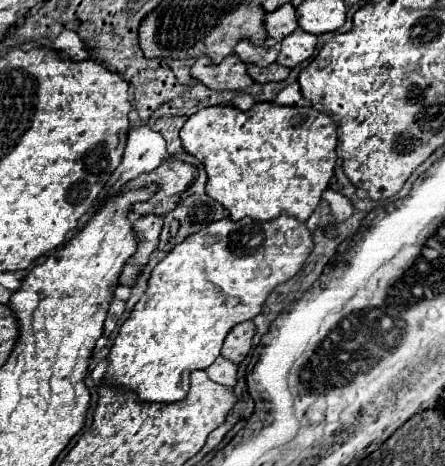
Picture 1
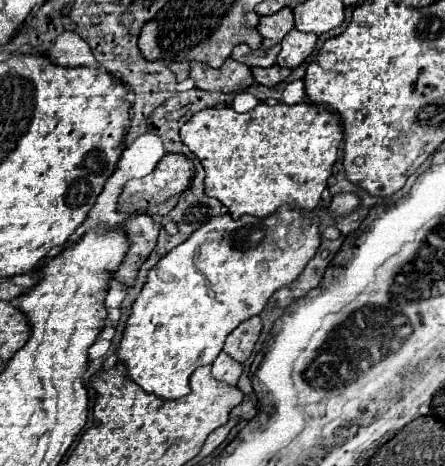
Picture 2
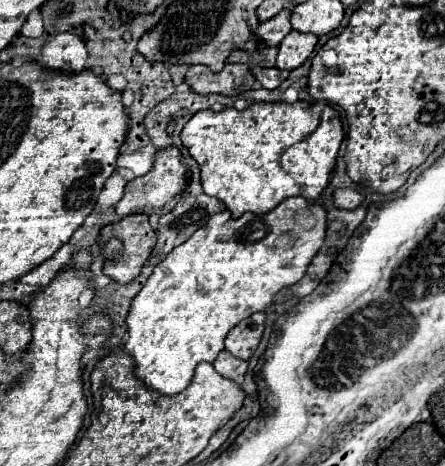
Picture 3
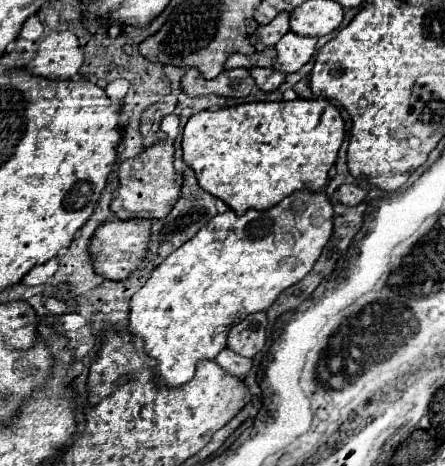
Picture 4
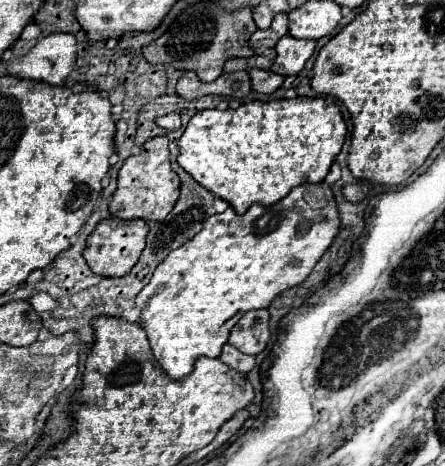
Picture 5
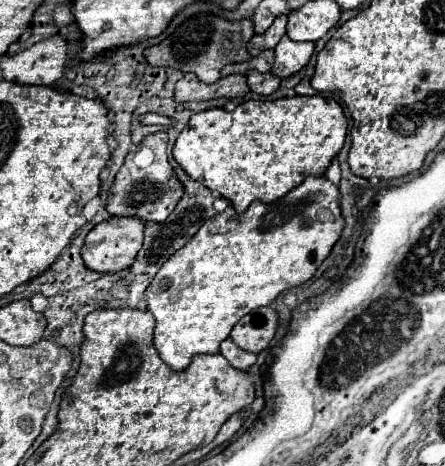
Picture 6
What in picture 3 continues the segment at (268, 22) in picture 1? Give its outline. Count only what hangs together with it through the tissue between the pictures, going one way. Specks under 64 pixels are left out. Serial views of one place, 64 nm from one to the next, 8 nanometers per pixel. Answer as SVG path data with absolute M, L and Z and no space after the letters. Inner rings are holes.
M282 10L278 16L274 16L272 20L268 22L260 22L258 30L256 30L256 36L258 36L259 50L263 49L264 42L266 46L278 46L280 40L292 30L290 26L290 10Z

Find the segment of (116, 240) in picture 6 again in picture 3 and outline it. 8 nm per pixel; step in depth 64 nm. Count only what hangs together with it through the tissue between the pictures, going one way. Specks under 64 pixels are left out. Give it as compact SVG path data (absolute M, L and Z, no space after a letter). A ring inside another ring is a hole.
M132 214L120 222L104 226L100 230L98 244L104 244L110 238L118 238L122 242L122 250L116 260L104 262L102 272L120 284L128 284L140 274L140 268L148 260L156 242L156 232L152 230L148 216Z

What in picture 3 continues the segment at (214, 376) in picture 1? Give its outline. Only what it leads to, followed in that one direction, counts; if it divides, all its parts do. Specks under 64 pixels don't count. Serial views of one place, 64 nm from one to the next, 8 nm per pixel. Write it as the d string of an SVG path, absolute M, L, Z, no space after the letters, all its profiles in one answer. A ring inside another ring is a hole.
M222 350L222 352L218 354L216 362L214 362L214 368L216 368L216 372L220 372L224 378L230 378L230 380L242 384L244 374L246 374L246 368L248 368L248 362L244 362L244 360L240 360L240 358L232 356L230 352Z

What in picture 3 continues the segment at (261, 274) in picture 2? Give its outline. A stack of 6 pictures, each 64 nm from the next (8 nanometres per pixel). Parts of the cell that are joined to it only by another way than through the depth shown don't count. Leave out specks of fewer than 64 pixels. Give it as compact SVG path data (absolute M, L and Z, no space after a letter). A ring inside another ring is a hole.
M296 196L296 198L286 198L280 206L276 206L274 210L266 212L266 214L252 214L252 212L246 212L242 214L240 218L232 218L232 214L228 210L224 212L218 212L216 216L212 216L208 220L208 226L196 230L196 234L192 234L192 238L180 246L176 246L152 272L152 276L146 280L144 288L134 296L132 300L132 306L130 306L130 312L126 316L126 324L128 324L128 340L124 344L124 350L134 358L136 362L136 374L138 378L144 380L144 384L152 390L158 390L160 394L180 394L184 388L188 388L190 380L192 380L192 374L194 374L194 368L200 364L200 362L214 362L216 356L224 350L224 338L226 334L244 318L252 316L254 312L262 312L266 310L270 304L272 304L272 298L284 288L284 286L292 286L296 284L304 274L306 274L306 268L308 264L312 262L312 258L318 254L322 242L326 238L326 210L318 204L318 202L308 202L304 196Z

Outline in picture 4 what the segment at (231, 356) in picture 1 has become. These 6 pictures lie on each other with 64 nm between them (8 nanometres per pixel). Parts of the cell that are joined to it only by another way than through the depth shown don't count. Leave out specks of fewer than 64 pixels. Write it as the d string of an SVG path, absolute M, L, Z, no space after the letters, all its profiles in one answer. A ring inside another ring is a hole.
M266 312L248 314L240 324L232 326L228 334L228 348L238 352L240 356L252 358L266 344Z

